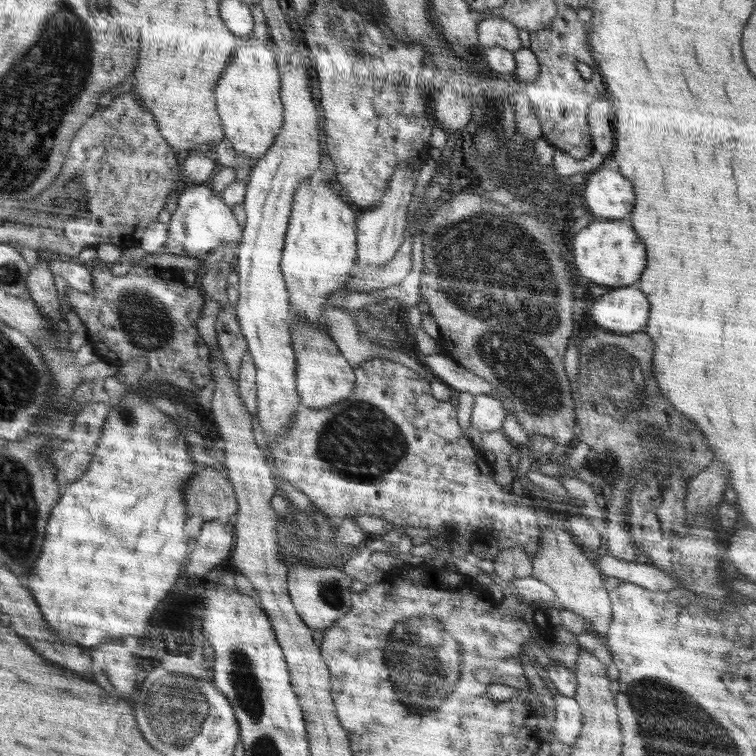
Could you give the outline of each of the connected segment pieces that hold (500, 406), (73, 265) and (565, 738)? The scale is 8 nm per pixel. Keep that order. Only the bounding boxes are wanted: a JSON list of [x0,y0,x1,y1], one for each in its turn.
[[471,395,510,432],[51,256,95,294],[552,694,583,746]]

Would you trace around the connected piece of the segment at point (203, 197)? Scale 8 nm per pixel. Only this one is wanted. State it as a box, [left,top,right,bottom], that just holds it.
[167,183,243,259]

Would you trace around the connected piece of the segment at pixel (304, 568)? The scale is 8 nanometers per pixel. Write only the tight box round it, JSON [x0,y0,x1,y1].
[287,553,354,630]

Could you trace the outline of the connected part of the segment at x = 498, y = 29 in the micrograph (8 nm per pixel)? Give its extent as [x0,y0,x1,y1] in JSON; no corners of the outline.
[477,17,521,53]

